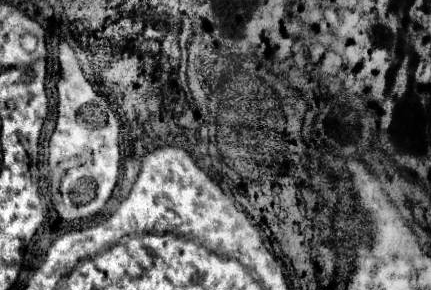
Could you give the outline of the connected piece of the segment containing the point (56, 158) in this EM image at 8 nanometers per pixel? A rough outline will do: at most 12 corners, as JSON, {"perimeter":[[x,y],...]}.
{"perimeter":[[60,43],[48,187],[56,213],[100,213],[120,119]]}

